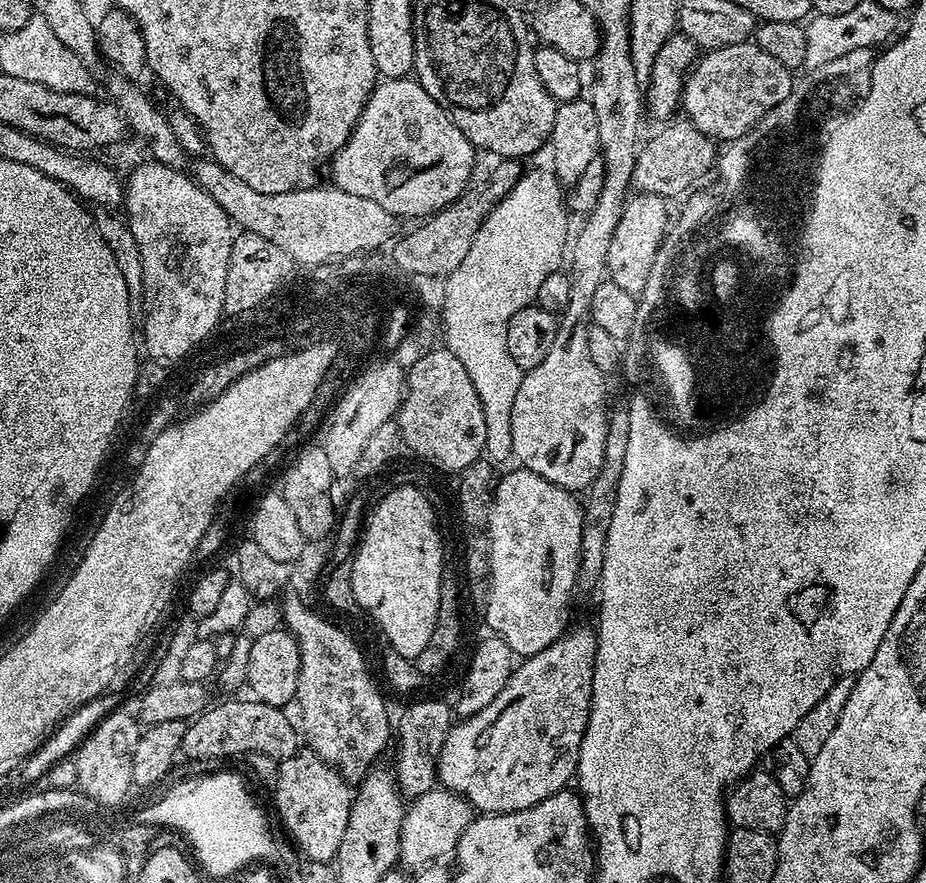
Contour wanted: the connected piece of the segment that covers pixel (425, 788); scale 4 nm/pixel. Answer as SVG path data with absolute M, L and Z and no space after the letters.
M420 700L401 714L400 724L398 720L400 749L396 752L396 768L394 767L396 787L401 796L415 798L437 787L438 760L446 742L446 734L452 729L453 723L453 709L449 705L447 708L440 700Z

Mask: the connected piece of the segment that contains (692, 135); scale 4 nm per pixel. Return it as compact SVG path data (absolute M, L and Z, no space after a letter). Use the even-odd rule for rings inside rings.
M684 118L661 128L664 129L645 148L643 145L637 151L632 188L641 192L653 192L665 198L680 198L691 193L708 171L713 171L718 159L718 144Z

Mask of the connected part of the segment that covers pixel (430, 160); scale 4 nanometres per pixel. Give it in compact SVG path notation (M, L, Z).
M385 79L372 89L364 107L364 115L353 130L352 137L332 157L330 161L331 183L348 194L370 198L371 201L378 203L396 217L428 218L455 202L469 187L468 179L472 176L471 170L451 168L448 165L448 163L458 163L460 148L467 149L468 147L466 134L458 130L458 126L448 115L448 111L438 102L434 102L434 98L430 98L430 94L426 94L426 90L420 87L415 79Z

